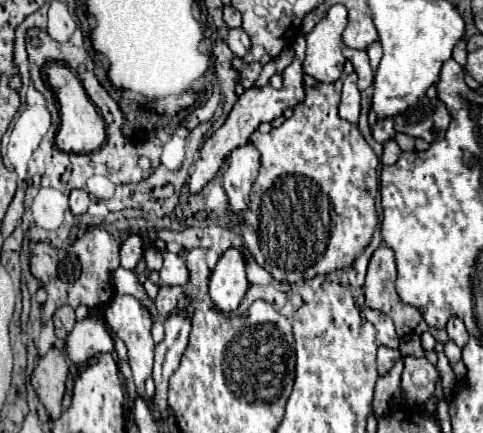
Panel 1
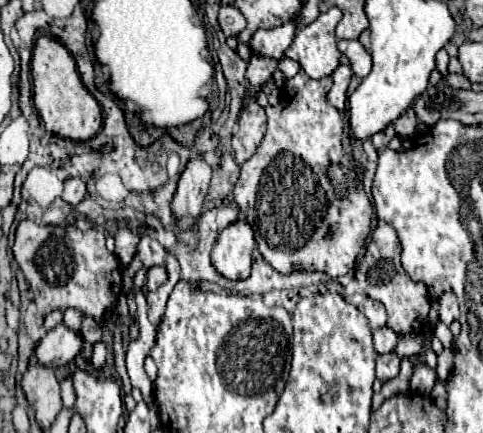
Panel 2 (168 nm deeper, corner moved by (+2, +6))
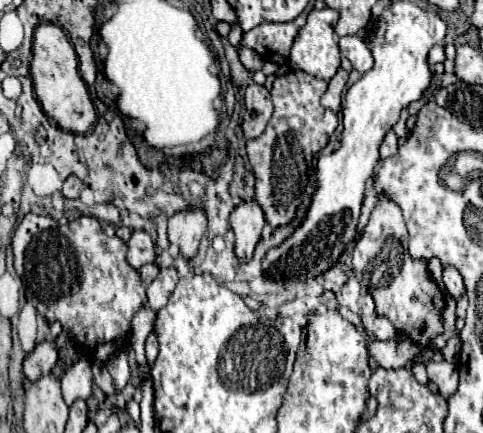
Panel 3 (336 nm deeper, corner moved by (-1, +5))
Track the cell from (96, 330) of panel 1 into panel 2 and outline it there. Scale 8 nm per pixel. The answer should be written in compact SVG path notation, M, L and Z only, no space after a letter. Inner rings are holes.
M63 323L57 325L55 329L51 329L35 347L37 353L37 363L45 365L45 367L59 367L59 365L67 365L69 361L75 359L75 355L79 355L81 349L81 335L67 329Z

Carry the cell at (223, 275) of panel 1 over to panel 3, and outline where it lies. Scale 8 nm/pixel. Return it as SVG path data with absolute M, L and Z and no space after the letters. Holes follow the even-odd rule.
M250 200L240 204L230 214L230 230L234 232L234 254L240 262L250 262L254 248L260 240L262 228L264 228L264 212L260 210L258 202Z

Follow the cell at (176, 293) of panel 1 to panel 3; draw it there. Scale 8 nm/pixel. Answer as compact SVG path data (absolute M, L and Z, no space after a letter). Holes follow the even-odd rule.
M148 264L148 266L142 266L142 268L140 268L140 278L142 278L142 282L148 286L148 284L152 284L152 282L156 280L158 272L160 272L160 268L158 268L156 264Z

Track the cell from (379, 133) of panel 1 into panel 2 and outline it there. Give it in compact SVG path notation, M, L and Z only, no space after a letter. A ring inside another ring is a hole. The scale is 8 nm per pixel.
M387 125L385 131L377 133L377 135L371 139L371 141L373 141L373 147L375 147L375 149L385 149L385 147L389 145L389 141L391 141L395 135L397 135L397 133L395 133L393 125Z

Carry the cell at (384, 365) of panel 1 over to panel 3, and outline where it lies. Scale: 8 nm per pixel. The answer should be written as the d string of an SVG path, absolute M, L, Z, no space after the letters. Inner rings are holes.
M376 318L372 326L372 334L378 340L394 340L396 338L396 328L386 320L386 318Z

